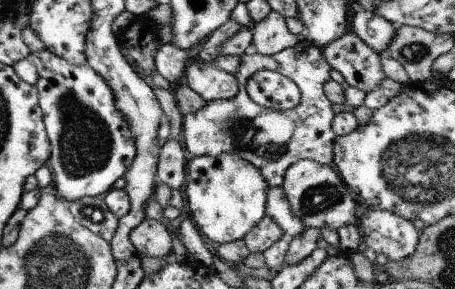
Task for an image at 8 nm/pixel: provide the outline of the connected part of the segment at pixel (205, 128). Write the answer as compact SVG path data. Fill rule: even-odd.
M304 39L276 55L243 54L239 70L234 74L238 80L237 96L209 101L197 112L182 118L185 148L196 157L235 153L258 168L271 188L283 184L286 170L298 160L311 159L331 166L333 143L337 138L332 129L335 114L331 109L332 102L329 102L324 91L324 84L331 80L331 69L327 59L322 56L321 49ZM263 69L279 71L297 83L301 90L301 100L297 106L276 111L259 106L250 99L246 84L257 71Z

